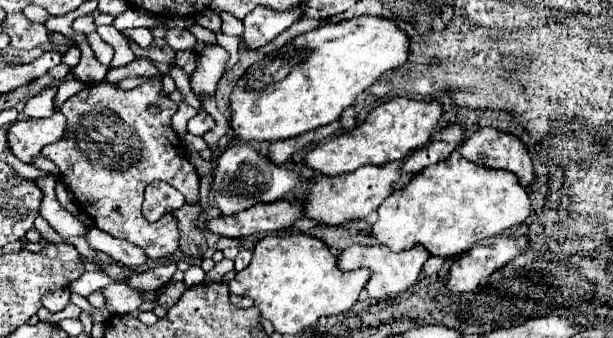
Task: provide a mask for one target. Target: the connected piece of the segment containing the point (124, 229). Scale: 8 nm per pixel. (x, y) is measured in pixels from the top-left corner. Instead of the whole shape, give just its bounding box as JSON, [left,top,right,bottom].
[41,61,199,259]

